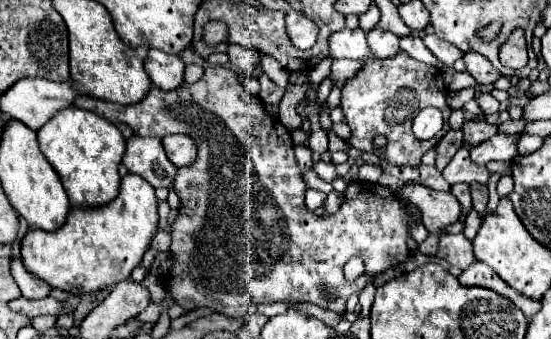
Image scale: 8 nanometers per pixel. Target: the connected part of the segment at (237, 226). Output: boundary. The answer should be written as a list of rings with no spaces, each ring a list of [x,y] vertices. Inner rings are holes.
[[[210,65],[200,81],[192,85],[184,83],[176,91],[158,91],[152,87],[152,91],[134,105],[116,105],[96,97],[78,95],[74,107],[92,111],[112,123],[126,123],[136,135],[142,137],[184,133],[198,145],[196,161],[190,167],[178,169],[174,177],[174,191],[180,197],[180,215],[172,225],[170,253],[174,265],[166,281],[168,293],[188,311],[194,311],[194,307],[212,307],[228,317],[238,317],[250,303],[308,301],[342,313],[346,311],[346,299],[352,293],[360,295],[372,275],[396,267],[408,257],[406,239],[410,237],[410,217],[420,217],[418,207],[404,205],[390,189],[380,187],[380,183],[352,181],[348,183],[346,191],[354,191],[354,195],[346,195],[334,215],[320,217],[310,211],[304,203],[306,185],[294,159],[290,131],[284,131],[284,125],[266,113],[266,107],[258,97],[252,97],[250,107],[250,93],[228,67]],[[352,255],[364,259],[366,271],[360,275],[360,279],[350,283],[344,279],[342,267]],[[324,285],[336,289],[338,301],[326,303],[322,299],[320,287]]]

